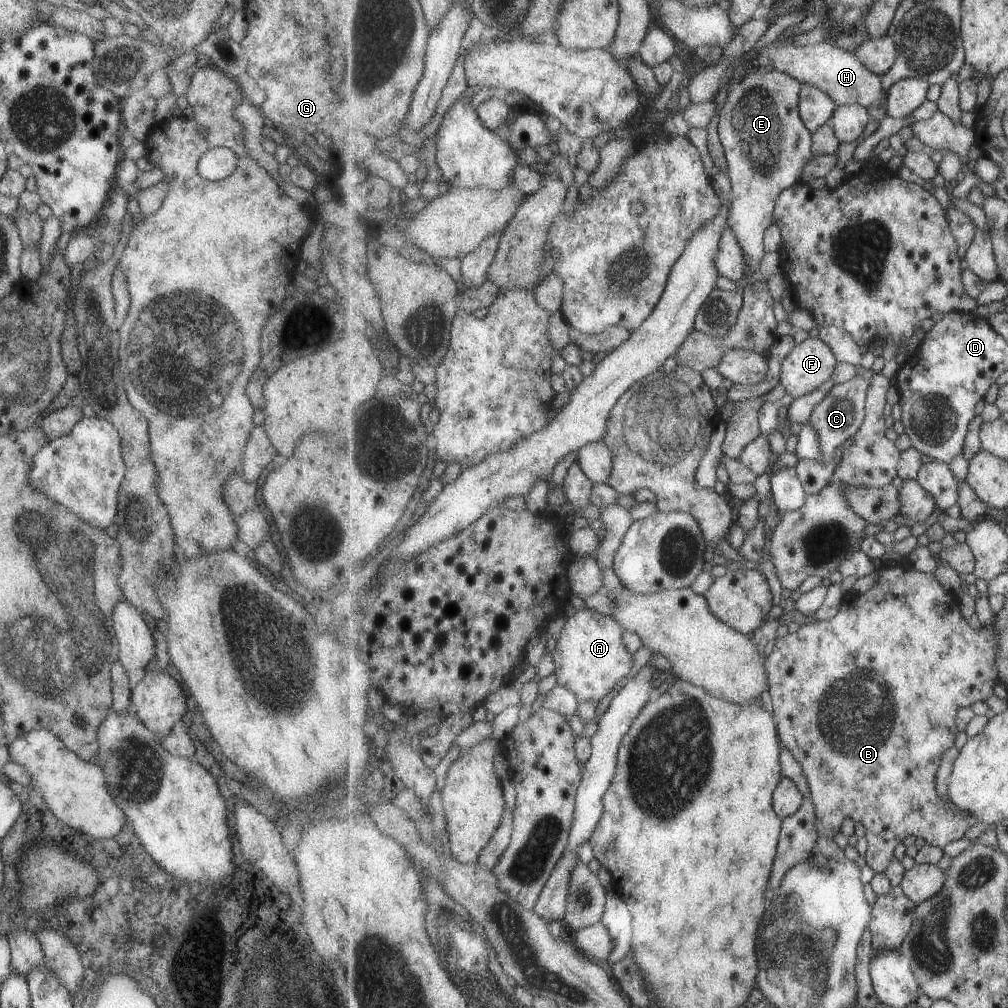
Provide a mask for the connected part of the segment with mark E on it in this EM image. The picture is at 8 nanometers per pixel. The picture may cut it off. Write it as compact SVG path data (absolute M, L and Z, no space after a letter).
M753 66L744 76L741 83L729 92L723 108L720 110L720 137L725 147L730 169L728 176L731 182L731 204L728 226L737 235L742 246L748 269L745 278L751 278L765 256L763 236L767 228L774 224L777 198L793 184L799 182L802 168L816 155L813 152L814 133L808 129L800 113L800 92L804 84L797 78L773 70L758 72Z

